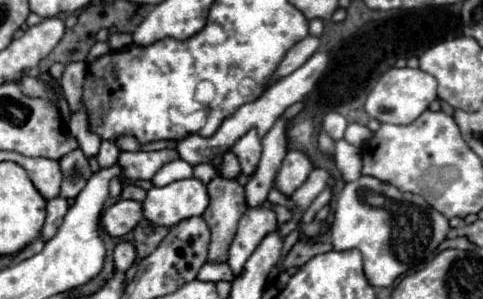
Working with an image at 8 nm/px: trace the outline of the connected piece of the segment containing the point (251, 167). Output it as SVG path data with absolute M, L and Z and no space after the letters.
M250 130L240 140L236 140L236 144L230 148L230 152L238 156L242 172L246 176L250 176L256 170L258 158L262 154L262 144L260 144L260 138L258 138L256 130Z

